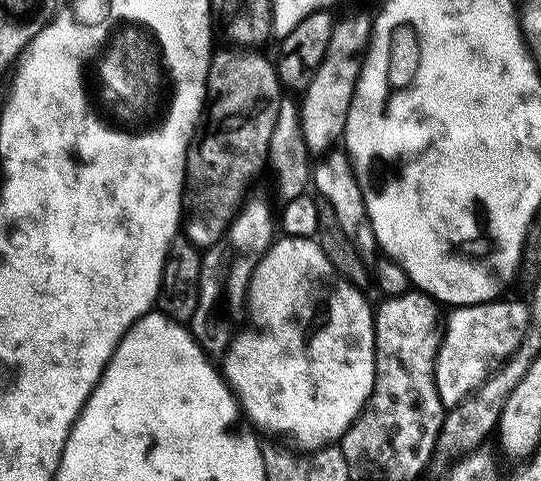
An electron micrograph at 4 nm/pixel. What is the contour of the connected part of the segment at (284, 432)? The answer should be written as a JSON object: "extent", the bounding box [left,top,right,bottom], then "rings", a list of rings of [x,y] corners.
{"extent":[222,237,376,451],"rings":[[[285,237],[273,240],[270,248],[262,255],[258,267],[254,267],[252,278],[248,281],[248,295],[246,298],[246,314],[248,313],[248,326],[233,336],[230,347],[222,358],[222,376],[232,389],[236,400],[240,402],[241,410],[249,422],[261,434],[269,433],[269,438],[285,437],[289,446],[300,451],[315,451],[335,446],[340,438],[351,425],[356,417],[364,409],[368,397],[374,387],[374,375],[376,374],[376,326],[374,324],[374,309],[364,298],[361,290],[355,289],[351,283],[326,259],[319,240],[311,237]]]}

